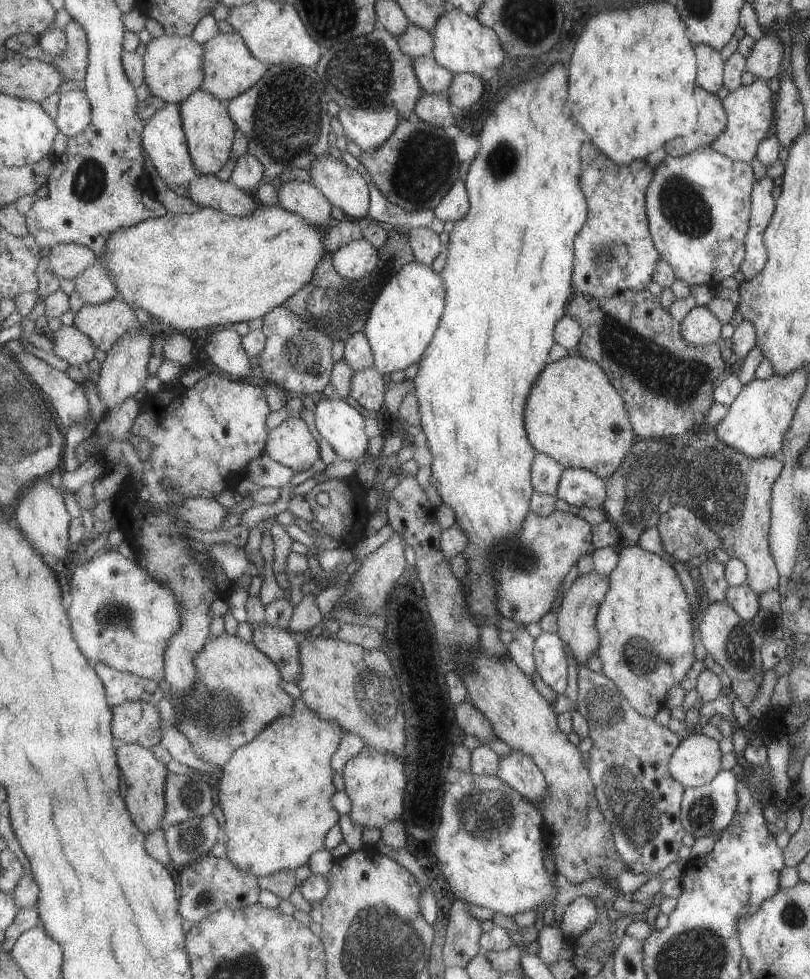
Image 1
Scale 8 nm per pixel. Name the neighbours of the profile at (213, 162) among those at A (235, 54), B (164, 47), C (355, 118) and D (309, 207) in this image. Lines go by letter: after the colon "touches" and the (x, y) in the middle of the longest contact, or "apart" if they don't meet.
A: touches (214, 95)
B: touches (190, 94)
C: apart
D: apart

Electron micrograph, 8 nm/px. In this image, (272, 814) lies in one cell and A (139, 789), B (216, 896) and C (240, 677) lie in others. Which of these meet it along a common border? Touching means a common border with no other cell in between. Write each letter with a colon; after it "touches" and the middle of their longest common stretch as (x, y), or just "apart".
A: apart
B: touches (240, 868)
C: touches (261, 730)

